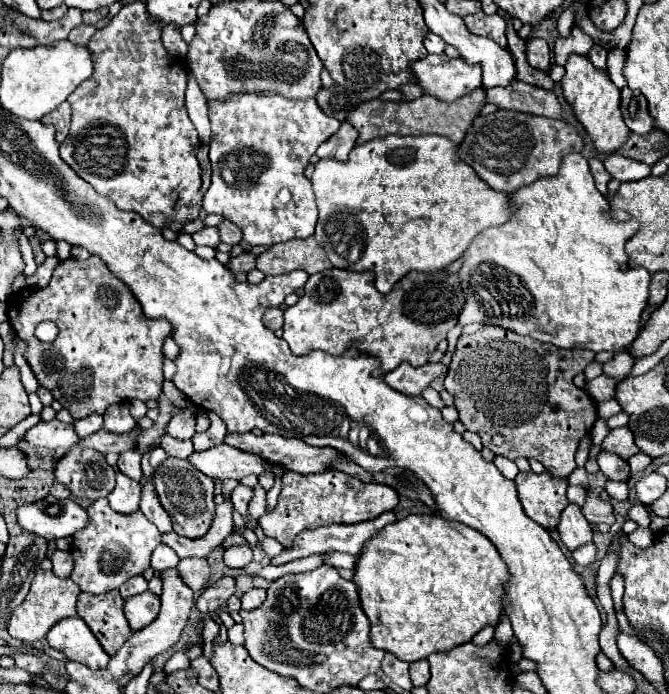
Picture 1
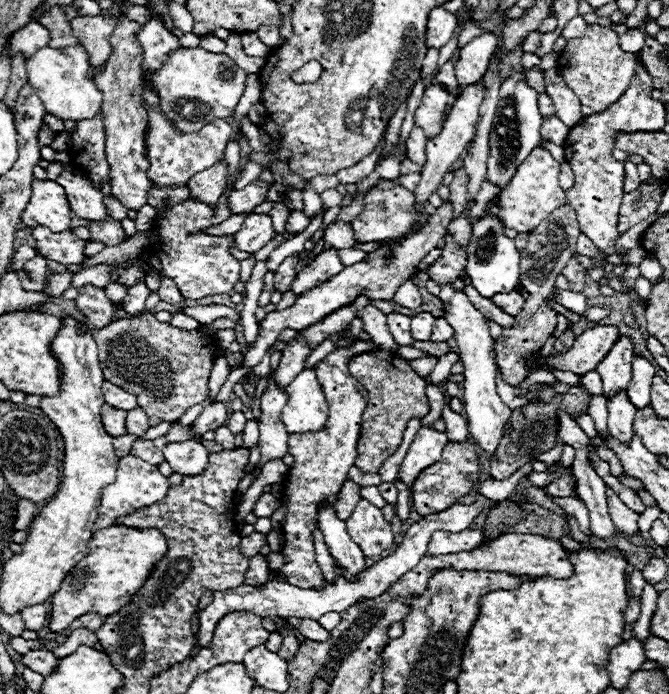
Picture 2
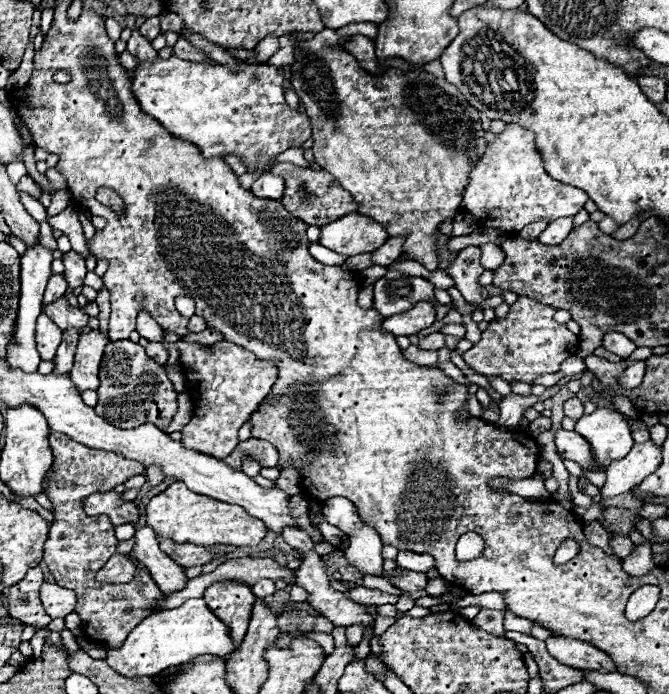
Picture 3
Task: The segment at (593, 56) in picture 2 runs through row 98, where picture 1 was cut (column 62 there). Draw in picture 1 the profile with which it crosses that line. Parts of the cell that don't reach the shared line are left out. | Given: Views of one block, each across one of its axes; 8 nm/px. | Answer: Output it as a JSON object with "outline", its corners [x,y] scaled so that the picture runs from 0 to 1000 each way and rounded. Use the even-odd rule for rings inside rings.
{"outline":[[[57,821],[42,859],[36,862],[36,867],[18,882],[15,893],[12,893],[12,914],[21,922],[48,928],[54,922],[69,919],[72,908],[90,896],[93,890],[102,888],[114,888],[114,862],[120,856],[120,847],[114,847],[114,841],[105,833],[87,833],[81,824],[75,821]]]}

